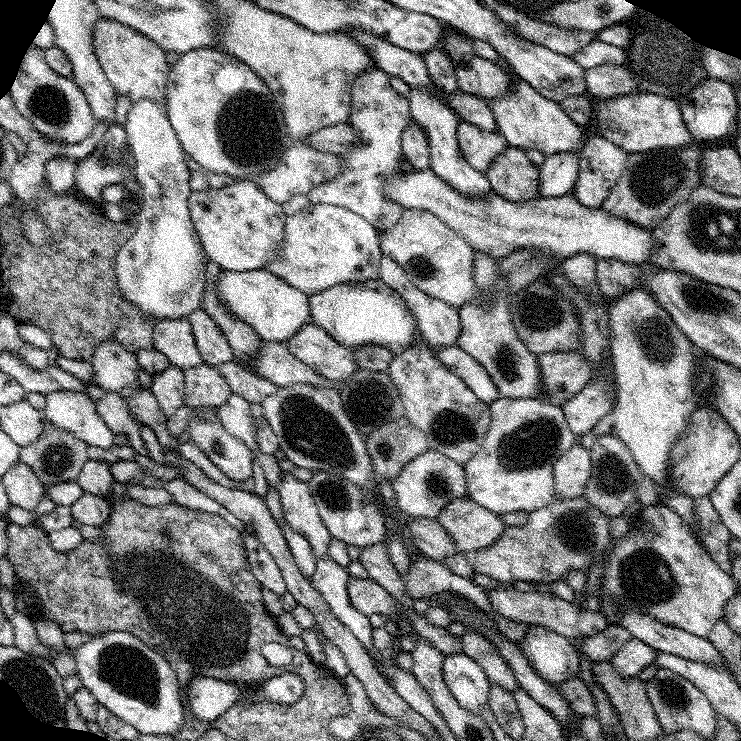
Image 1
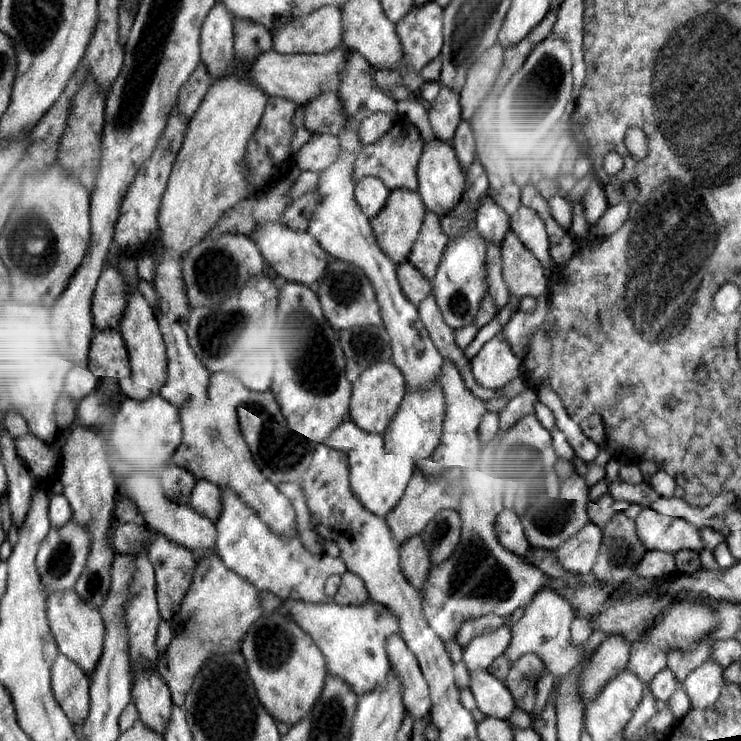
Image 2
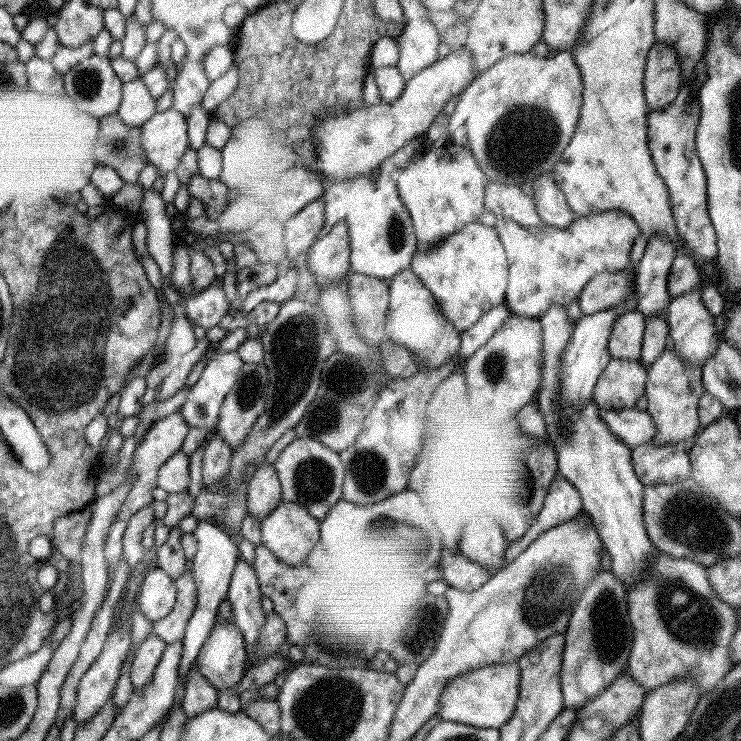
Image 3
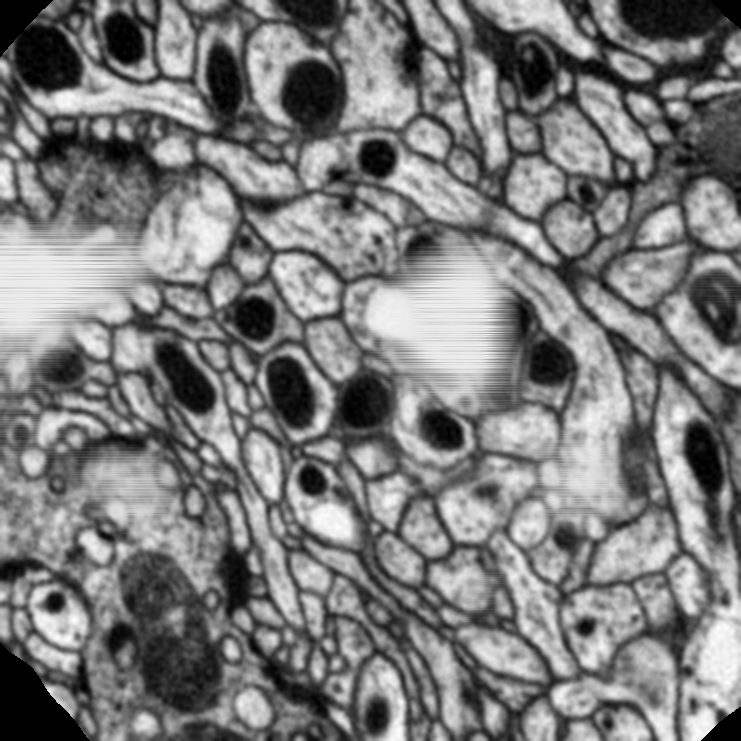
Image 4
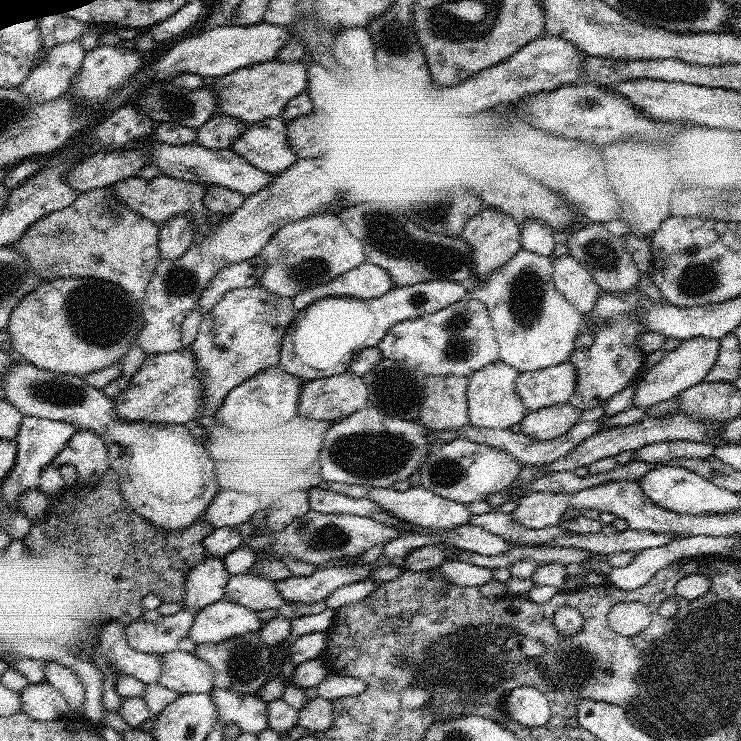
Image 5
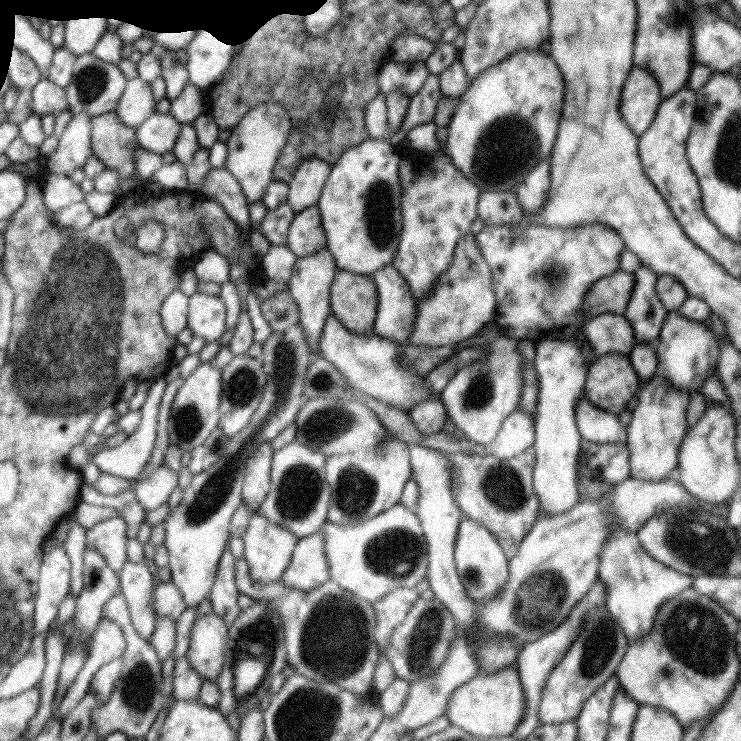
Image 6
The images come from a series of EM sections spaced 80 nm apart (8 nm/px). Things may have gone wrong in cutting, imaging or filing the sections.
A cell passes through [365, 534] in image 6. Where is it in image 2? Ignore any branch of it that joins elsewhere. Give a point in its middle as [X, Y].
[370, 193]

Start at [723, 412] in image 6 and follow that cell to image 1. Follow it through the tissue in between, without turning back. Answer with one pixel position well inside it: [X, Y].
[639, 121]

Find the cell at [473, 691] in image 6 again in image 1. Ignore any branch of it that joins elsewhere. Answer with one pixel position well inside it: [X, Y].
[709, 447]

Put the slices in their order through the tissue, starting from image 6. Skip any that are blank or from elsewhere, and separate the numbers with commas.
6, 3, 1, 5, 4, 2

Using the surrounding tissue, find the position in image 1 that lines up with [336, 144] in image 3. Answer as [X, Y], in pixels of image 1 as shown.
[156, 276]

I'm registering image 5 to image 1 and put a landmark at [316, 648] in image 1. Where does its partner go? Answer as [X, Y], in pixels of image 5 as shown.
[555, 585]

